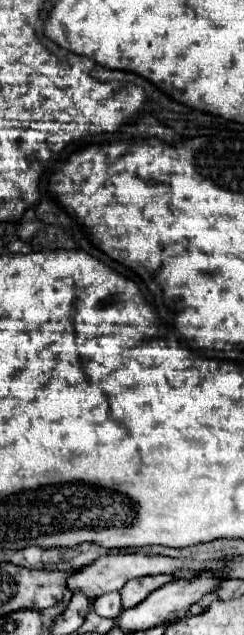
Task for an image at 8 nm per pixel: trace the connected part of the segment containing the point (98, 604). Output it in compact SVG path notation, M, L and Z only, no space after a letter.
M119 592L115 594L103 594L93 600L93 610L101 618L117 618L121 614L121 598Z

